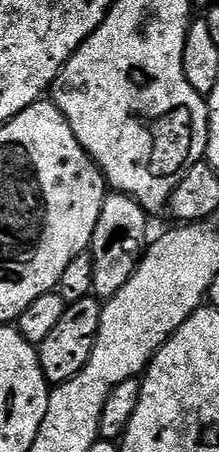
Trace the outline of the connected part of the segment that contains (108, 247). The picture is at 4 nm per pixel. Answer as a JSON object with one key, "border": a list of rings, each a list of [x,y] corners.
{"border":[[[117,192],[107,193],[100,220],[96,220],[96,232],[90,241],[88,253],[92,256],[92,294],[99,300],[116,296],[136,272],[142,255],[146,253],[146,218],[148,211],[134,198]]]}

